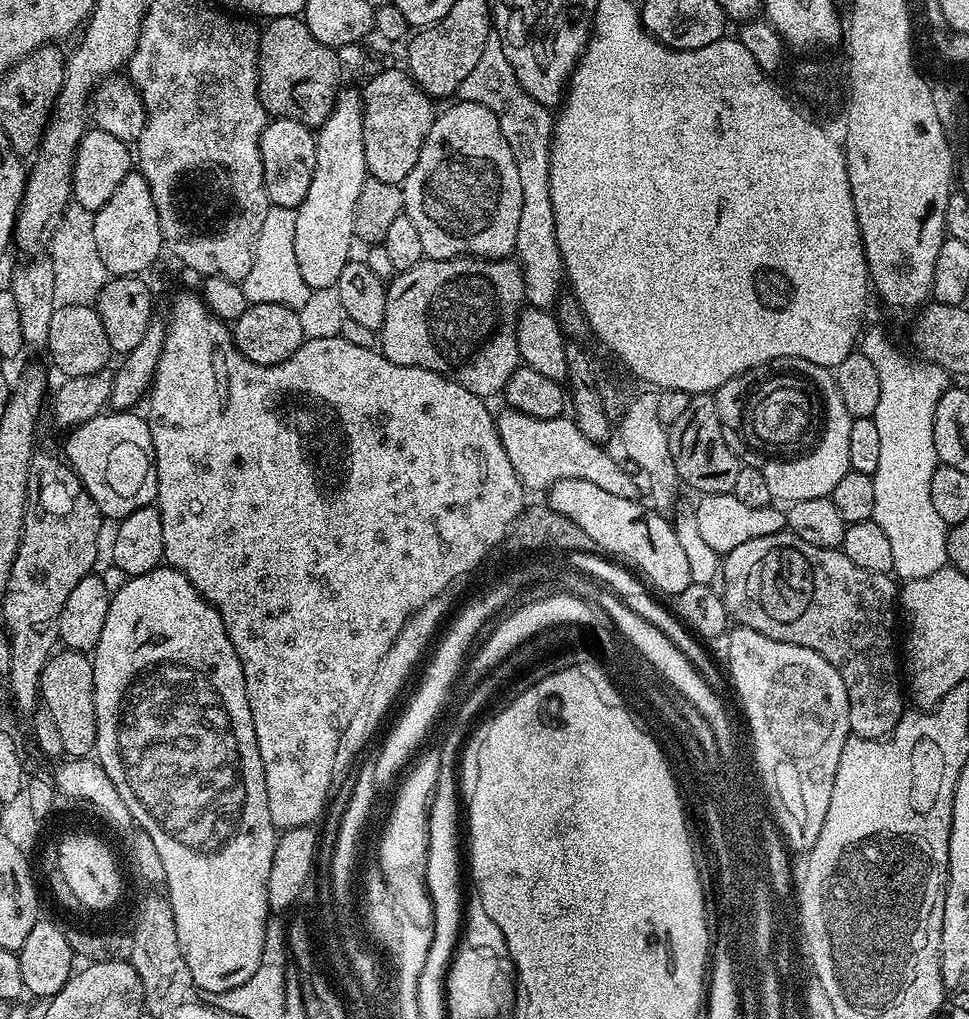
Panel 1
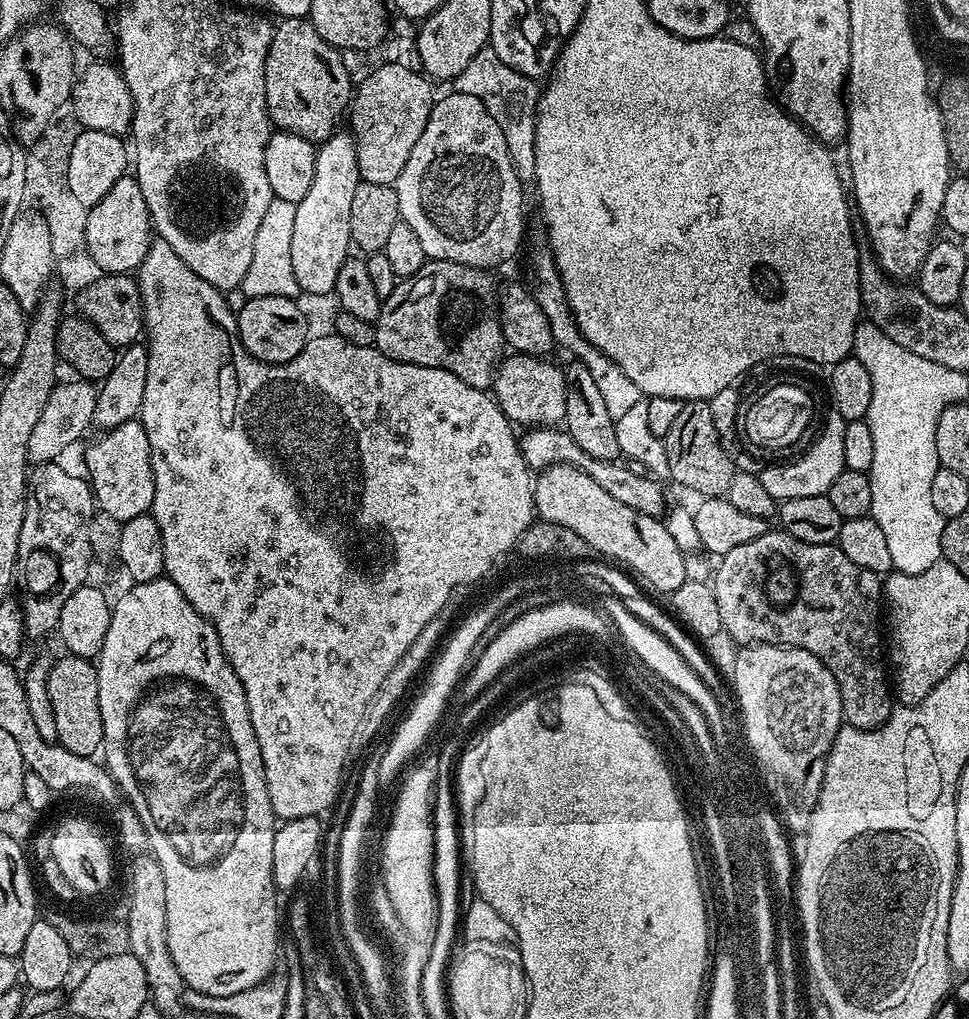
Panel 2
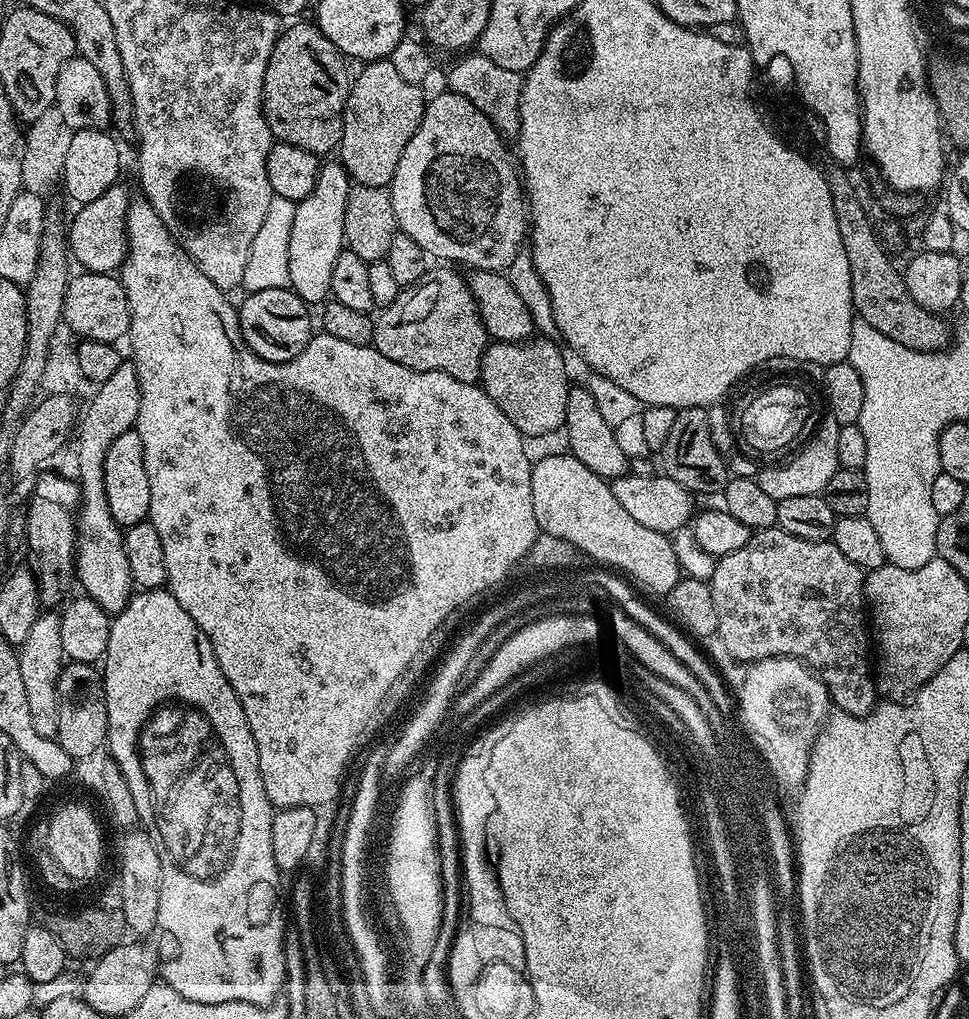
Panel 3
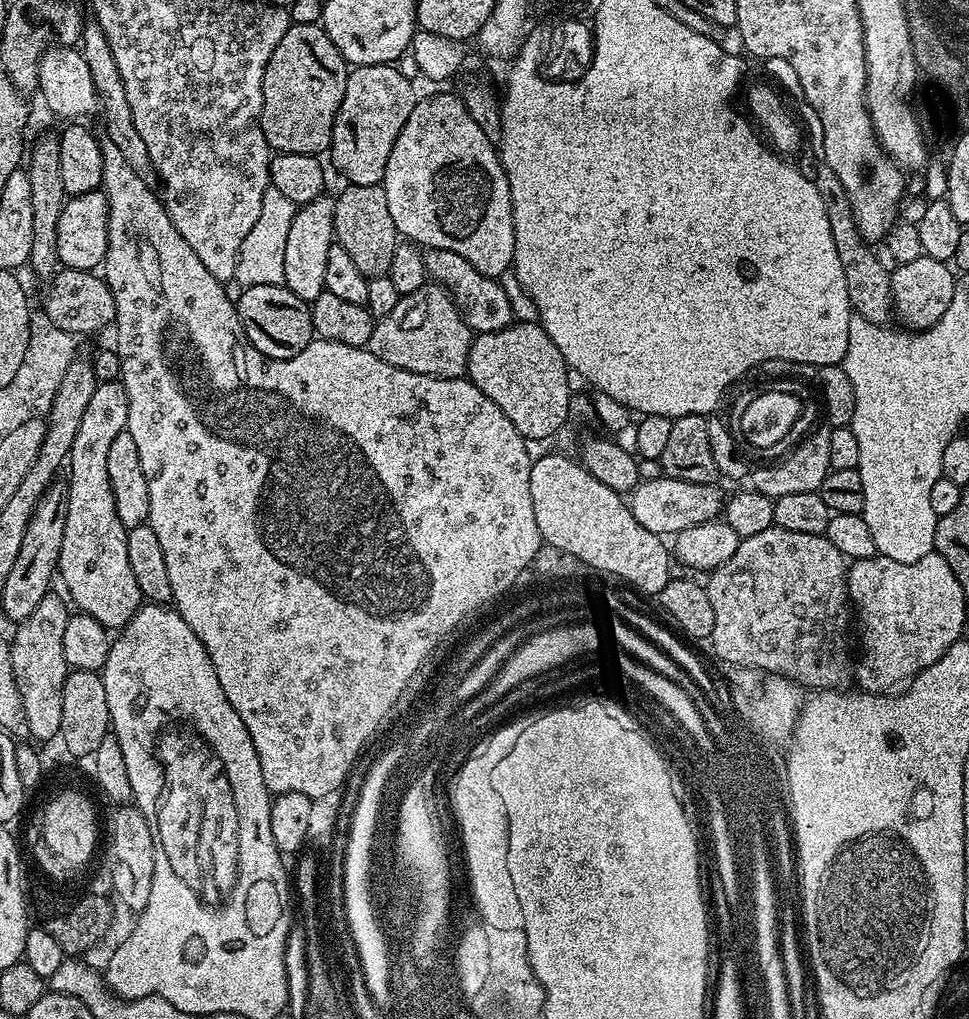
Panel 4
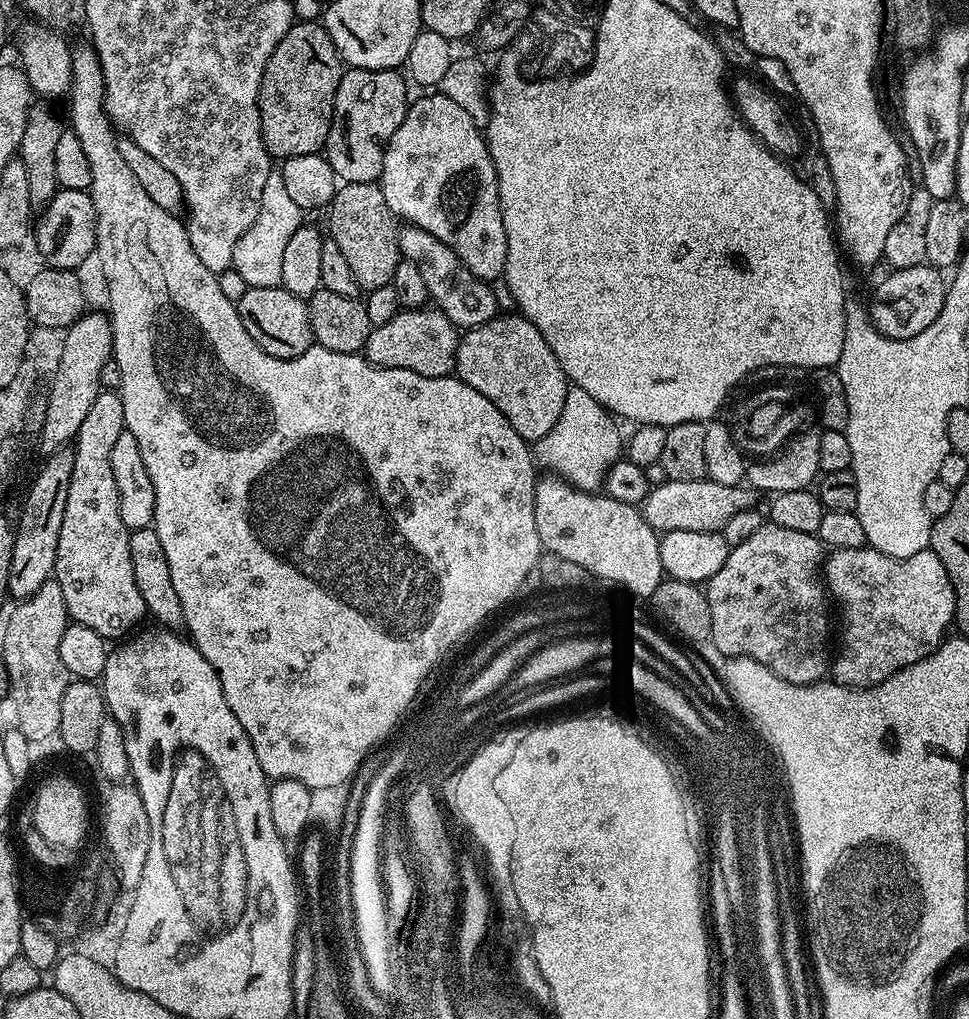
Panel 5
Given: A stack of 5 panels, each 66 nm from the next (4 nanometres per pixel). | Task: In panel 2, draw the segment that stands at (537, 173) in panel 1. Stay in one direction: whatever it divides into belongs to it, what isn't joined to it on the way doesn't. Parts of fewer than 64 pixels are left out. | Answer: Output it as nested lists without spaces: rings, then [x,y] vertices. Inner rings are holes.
[[[486,46],[474,54],[474,62],[458,74],[454,82],[455,91],[462,94],[471,94],[472,97],[478,98],[486,110],[490,110],[494,122],[498,122],[498,127],[502,129],[503,136],[506,137],[506,150],[510,150],[510,158],[518,178],[522,182],[532,182],[536,178],[536,163],[534,162],[534,142],[536,141],[536,108],[533,105],[532,84],[528,81],[521,80],[516,73],[508,71],[494,54],[491,46]]]

